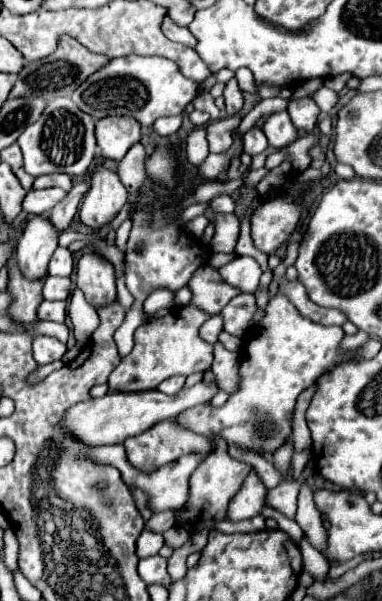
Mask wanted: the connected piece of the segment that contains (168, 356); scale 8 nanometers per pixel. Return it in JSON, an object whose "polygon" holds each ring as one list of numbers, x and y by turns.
{"polygon":[[175,307,171,313,143,323,135,331,133,351,121,359,117,369,109,375,111,391,149,391,157,389,161,381,173,375,193,375,205,373,213,363,213,345,199,337,199,327,209,319,197,307]]}

